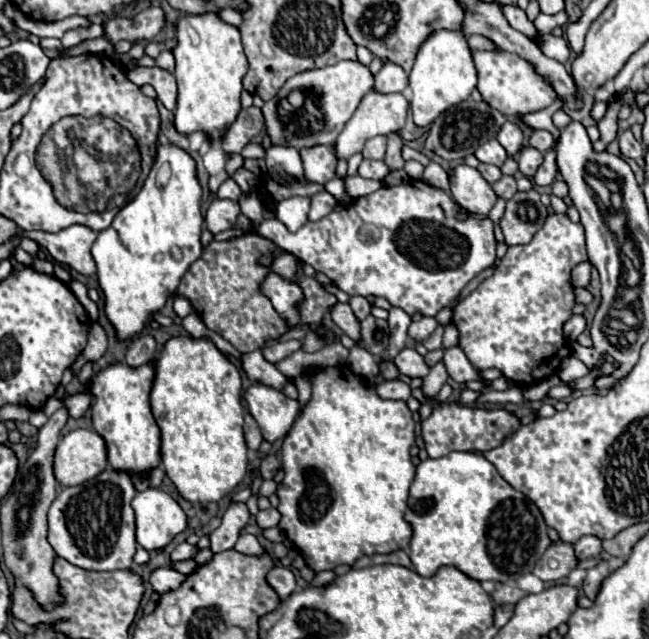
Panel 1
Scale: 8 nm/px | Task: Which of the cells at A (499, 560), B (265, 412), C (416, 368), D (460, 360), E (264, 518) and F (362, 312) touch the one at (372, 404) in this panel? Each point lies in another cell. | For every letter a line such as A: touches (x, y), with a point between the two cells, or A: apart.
A: touches (406, 510)
B: touches (291, 427)
C: apart
D: apart
E: touches (280, 516)
F: apart

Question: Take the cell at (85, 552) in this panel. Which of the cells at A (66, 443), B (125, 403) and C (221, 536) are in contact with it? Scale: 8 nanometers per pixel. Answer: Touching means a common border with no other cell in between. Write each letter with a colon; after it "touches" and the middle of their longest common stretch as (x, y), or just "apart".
A: touches (85, 481)
B: touches (119, 470)
C: apart

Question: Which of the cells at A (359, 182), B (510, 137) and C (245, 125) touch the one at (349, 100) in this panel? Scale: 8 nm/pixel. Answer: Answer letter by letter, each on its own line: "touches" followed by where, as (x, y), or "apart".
A: apart
B: apart
C: touches (263, 120)

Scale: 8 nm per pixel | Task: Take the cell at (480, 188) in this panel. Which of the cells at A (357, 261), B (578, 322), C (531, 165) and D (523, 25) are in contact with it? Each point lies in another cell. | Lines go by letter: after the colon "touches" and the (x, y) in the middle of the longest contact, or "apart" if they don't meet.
A: touches (454, 198)
B: apart
C: apart
D: apart

